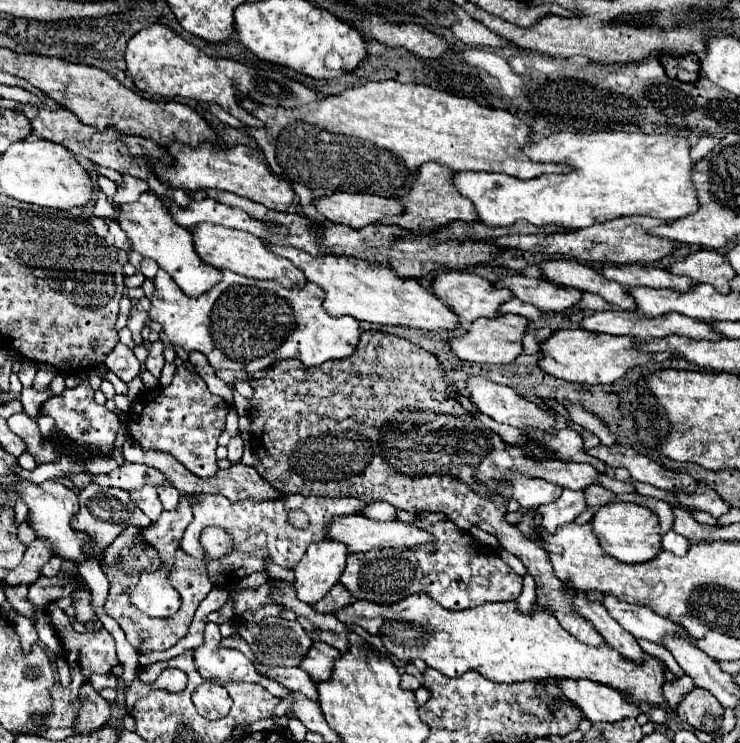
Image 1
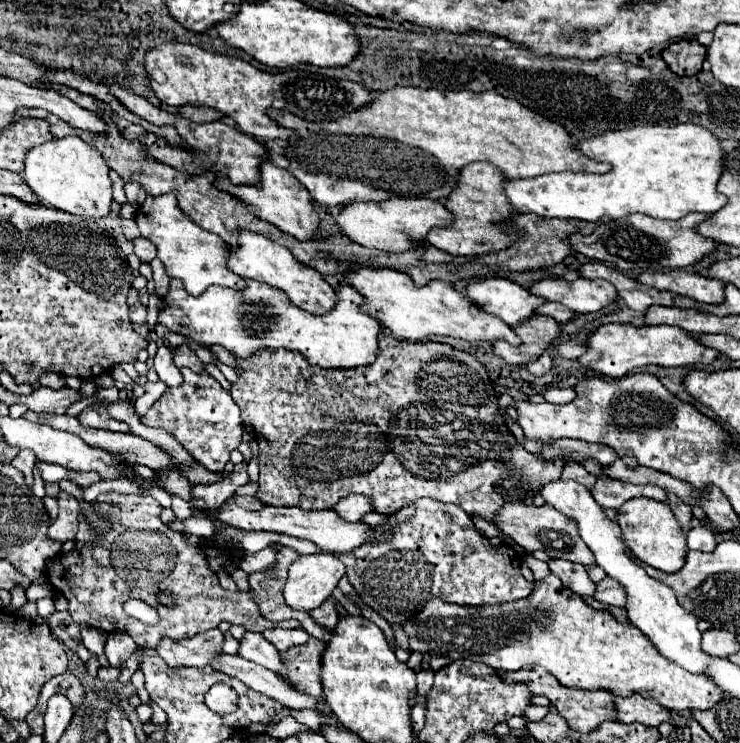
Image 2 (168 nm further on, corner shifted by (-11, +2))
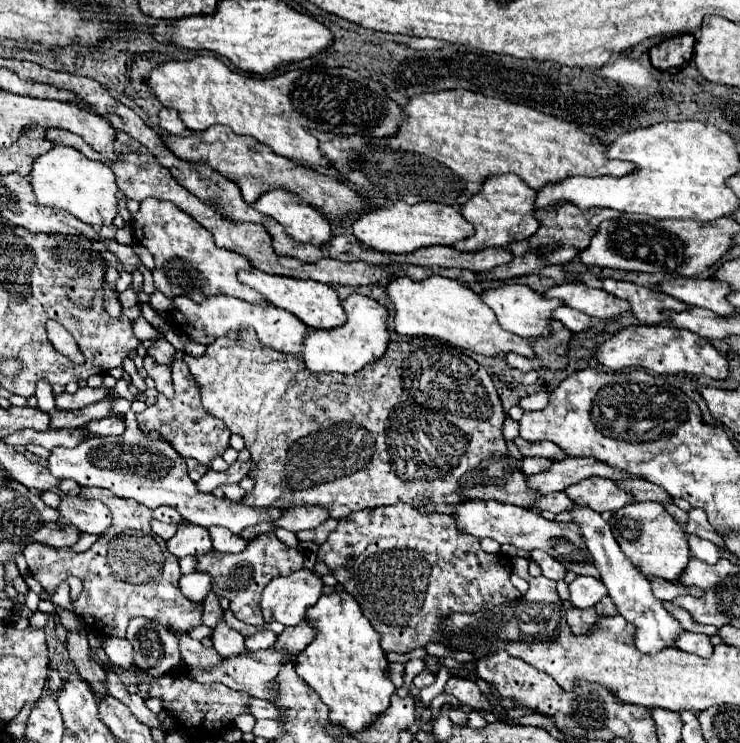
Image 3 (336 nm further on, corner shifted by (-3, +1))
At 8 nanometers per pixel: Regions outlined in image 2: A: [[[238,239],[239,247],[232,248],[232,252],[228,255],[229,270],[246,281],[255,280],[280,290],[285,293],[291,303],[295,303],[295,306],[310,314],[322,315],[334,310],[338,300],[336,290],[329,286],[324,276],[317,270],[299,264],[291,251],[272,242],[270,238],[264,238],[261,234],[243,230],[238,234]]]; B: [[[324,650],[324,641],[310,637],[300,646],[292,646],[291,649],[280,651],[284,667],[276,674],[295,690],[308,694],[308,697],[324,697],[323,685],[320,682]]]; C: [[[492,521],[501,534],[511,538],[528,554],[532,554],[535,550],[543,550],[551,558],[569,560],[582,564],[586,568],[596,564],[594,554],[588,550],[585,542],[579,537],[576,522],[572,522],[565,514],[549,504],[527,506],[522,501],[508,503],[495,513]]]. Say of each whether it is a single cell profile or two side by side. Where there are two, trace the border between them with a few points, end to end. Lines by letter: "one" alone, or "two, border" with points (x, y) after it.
A: one
B: one
C: one

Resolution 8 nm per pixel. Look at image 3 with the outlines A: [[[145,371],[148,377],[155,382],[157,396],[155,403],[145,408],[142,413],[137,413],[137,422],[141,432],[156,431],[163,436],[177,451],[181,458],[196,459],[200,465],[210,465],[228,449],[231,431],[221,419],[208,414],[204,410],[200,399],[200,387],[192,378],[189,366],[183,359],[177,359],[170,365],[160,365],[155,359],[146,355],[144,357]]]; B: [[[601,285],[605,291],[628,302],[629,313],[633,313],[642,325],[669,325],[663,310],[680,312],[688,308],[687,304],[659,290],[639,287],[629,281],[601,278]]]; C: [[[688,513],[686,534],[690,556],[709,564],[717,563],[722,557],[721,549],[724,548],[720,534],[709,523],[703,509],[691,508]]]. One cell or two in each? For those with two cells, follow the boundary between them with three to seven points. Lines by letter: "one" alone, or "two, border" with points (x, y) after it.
A: two, border (170, 365), (173, 394), (170, 397), (160, 394)
B: one
C: two, border (687, 535), (691, 533), (704, 537), (714, 541), (721, 548)

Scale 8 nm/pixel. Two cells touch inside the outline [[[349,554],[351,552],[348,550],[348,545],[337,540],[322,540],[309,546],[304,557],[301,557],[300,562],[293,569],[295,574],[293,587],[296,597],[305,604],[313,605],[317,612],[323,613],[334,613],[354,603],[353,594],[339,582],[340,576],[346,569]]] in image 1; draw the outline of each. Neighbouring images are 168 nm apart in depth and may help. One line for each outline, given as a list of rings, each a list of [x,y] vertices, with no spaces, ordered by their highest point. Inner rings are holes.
[[[322,540],[309,546],[293,569],[296,597],[310,605],[322,600],[340,581],[349,554],[348,545],[337,540]]]
[[[338,581],[322,600],[313,605],[313,608],[317,612],[334,613],[336,610],[340,610],[340,608],[342,609],[354,602],[353,594],[346,589],[344,584]]]

